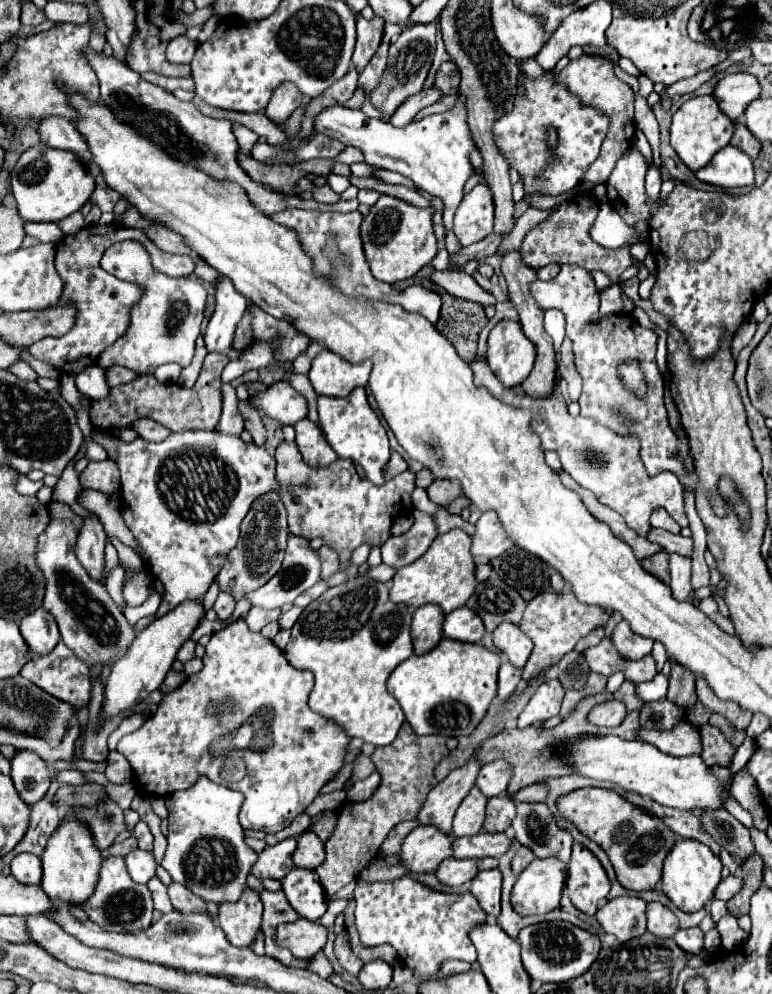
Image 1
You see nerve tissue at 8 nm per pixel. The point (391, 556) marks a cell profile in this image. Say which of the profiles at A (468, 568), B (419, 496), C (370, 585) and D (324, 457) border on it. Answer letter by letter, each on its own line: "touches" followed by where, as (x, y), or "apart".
A: touches (419, 556)
B: touches (424, 512)
C: apart
D: apart

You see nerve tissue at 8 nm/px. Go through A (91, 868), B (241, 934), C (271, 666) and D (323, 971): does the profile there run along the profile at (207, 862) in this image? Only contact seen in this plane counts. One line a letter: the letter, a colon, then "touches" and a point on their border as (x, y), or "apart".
A: apart
B: touches (236, 901)
C: touches (218, 784)
D: apart

